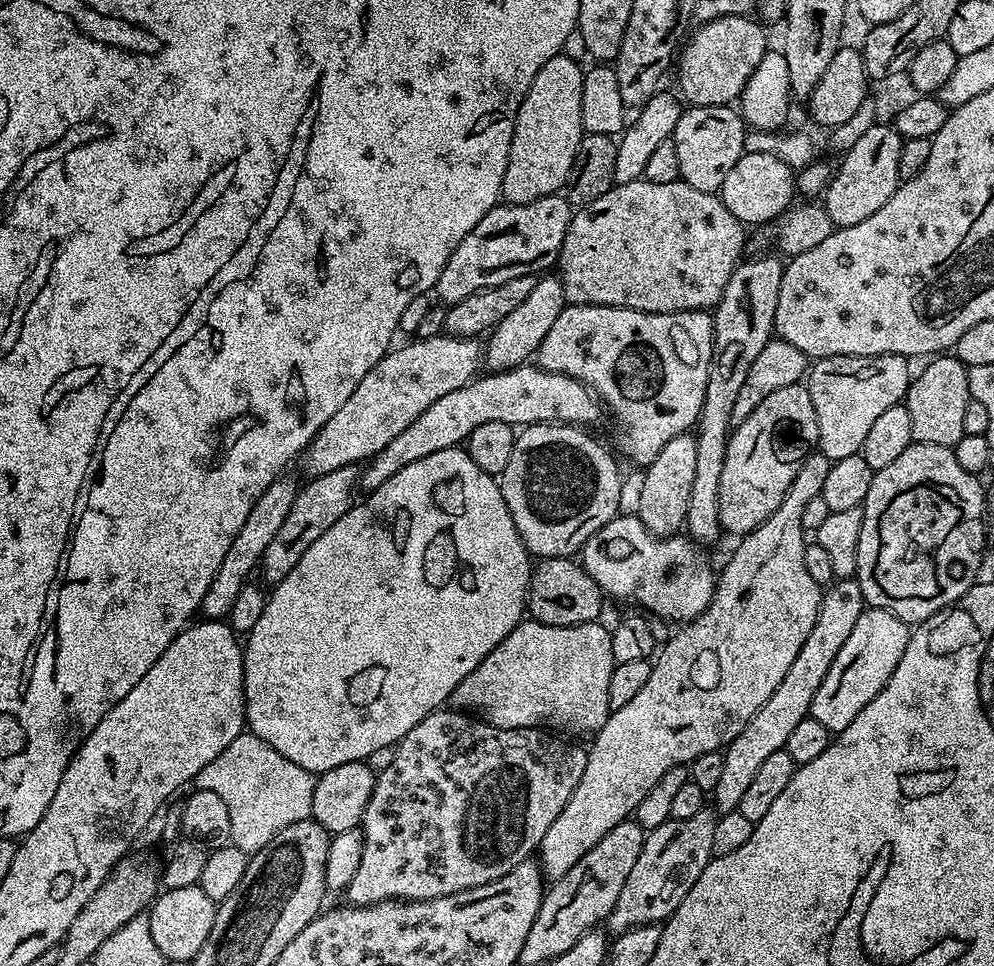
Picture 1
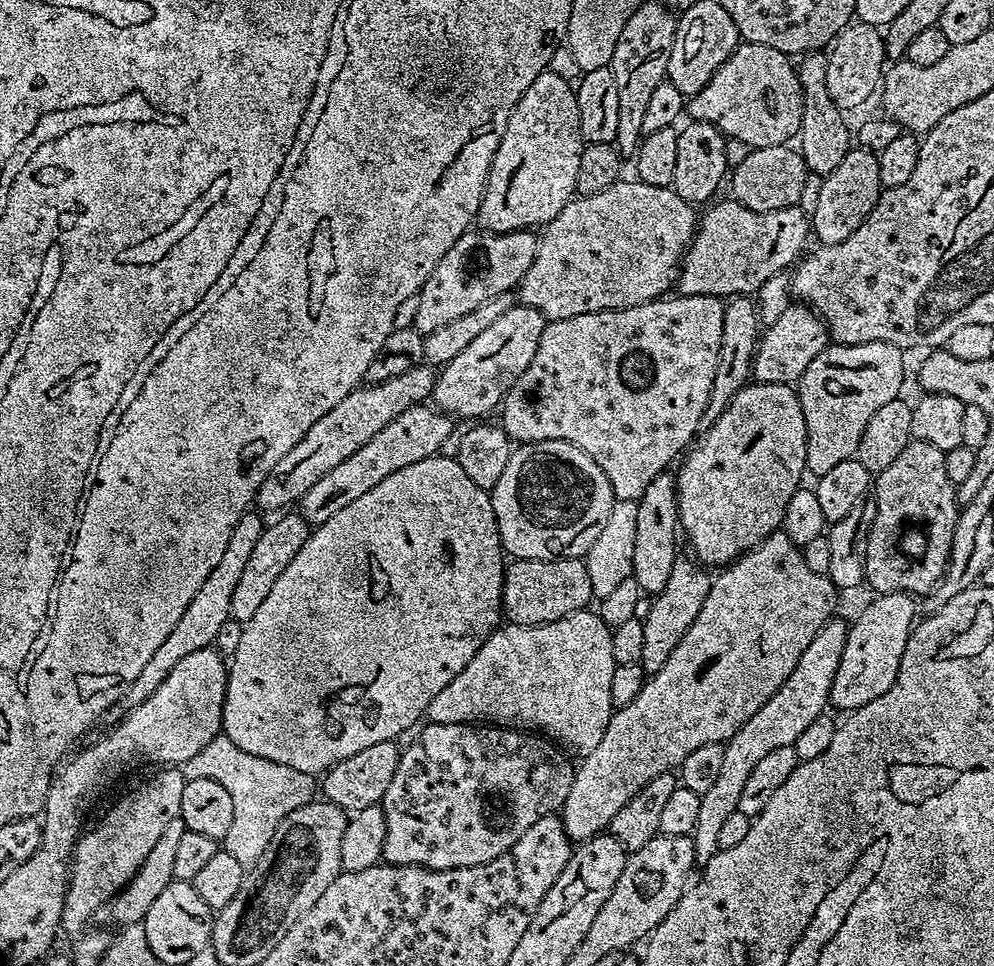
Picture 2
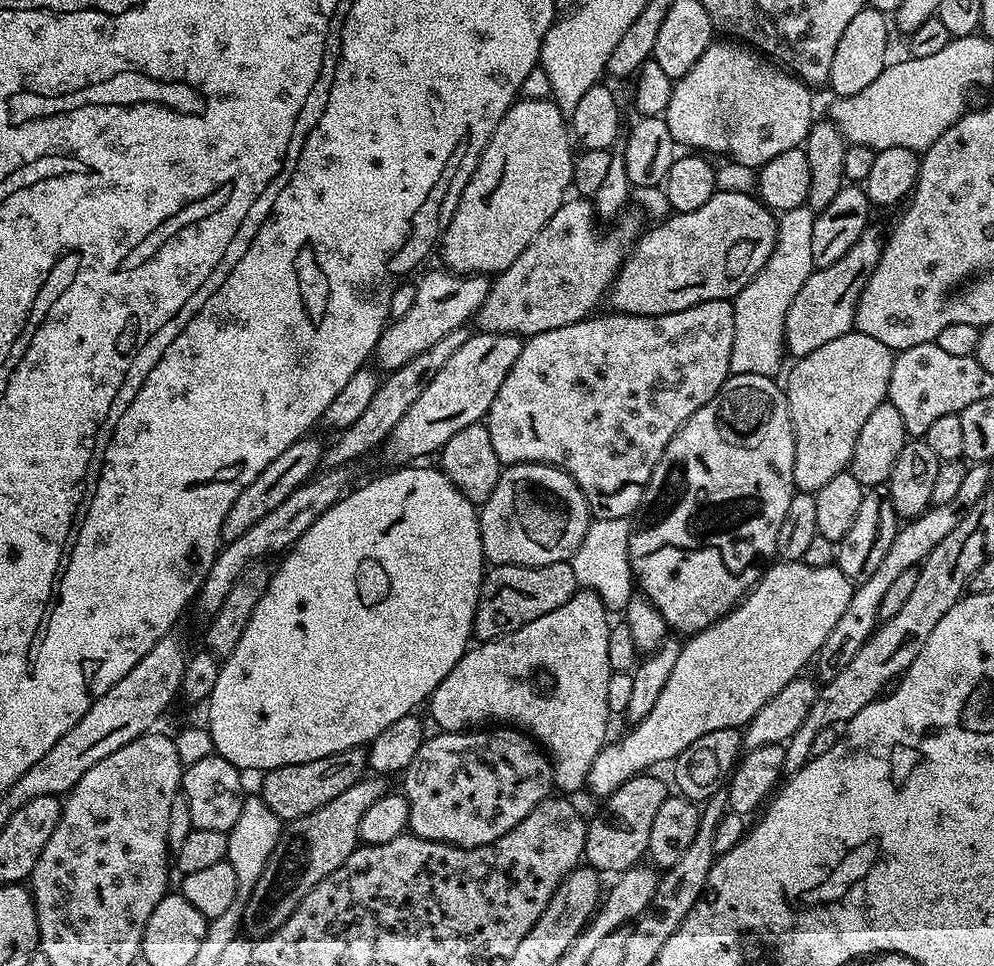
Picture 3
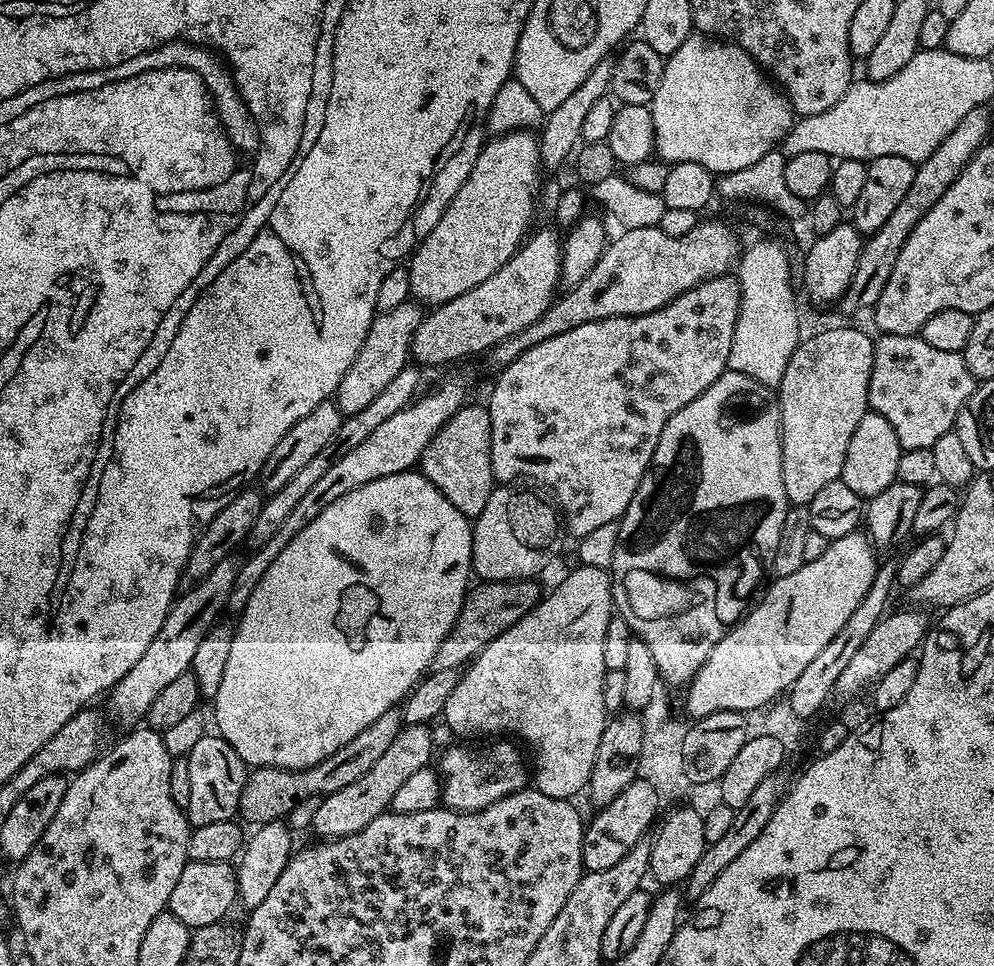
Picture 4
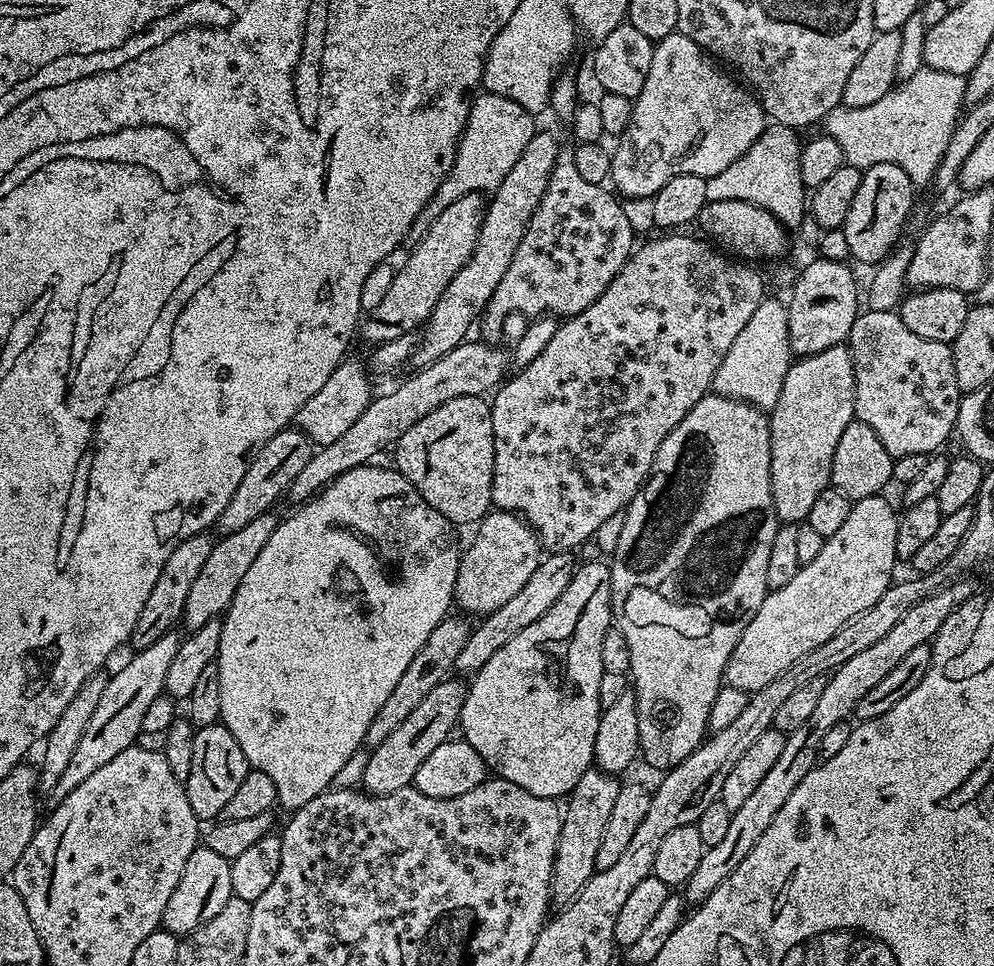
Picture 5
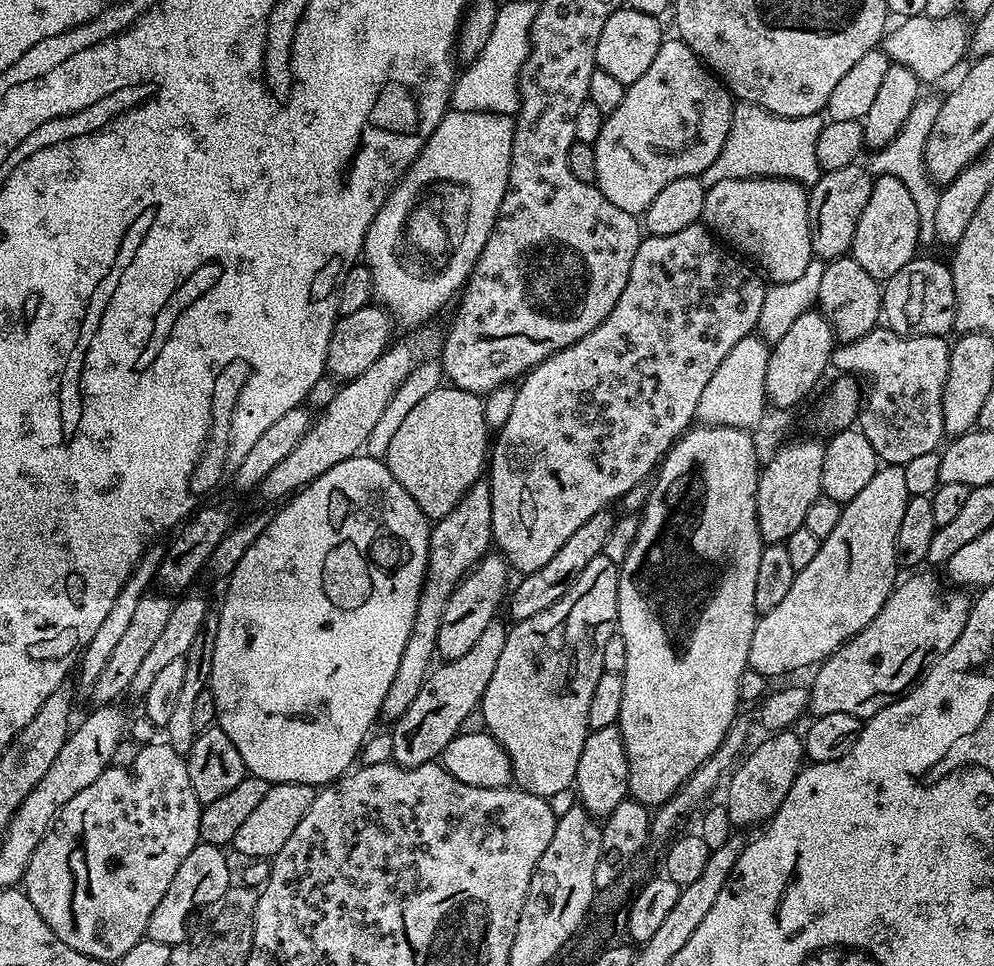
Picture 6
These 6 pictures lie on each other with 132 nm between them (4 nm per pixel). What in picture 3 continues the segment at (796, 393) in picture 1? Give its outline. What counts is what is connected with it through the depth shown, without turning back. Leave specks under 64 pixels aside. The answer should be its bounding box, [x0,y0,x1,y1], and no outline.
[629,374,798,634]

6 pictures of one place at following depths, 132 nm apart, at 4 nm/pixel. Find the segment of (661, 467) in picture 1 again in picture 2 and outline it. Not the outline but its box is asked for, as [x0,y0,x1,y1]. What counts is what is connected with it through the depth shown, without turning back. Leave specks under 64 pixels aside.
[631,470,680,594]

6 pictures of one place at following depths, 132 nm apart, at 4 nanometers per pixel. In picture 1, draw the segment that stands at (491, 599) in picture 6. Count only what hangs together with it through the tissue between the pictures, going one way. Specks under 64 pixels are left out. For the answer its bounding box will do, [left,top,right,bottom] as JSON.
[498,424,622,557]

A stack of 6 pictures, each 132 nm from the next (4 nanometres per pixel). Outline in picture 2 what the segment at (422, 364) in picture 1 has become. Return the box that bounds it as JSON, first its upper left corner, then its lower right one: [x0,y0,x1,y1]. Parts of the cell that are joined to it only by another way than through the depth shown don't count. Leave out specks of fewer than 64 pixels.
[255,366,437,513]

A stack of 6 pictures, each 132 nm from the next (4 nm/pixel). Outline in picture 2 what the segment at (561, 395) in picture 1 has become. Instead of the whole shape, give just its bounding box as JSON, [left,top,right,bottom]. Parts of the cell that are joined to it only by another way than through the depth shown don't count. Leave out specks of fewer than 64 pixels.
[298,402,453,526]

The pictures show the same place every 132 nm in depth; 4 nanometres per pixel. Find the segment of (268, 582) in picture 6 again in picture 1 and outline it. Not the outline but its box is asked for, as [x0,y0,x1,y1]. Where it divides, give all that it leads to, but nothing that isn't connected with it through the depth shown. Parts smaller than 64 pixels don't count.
[243,447,533,774]

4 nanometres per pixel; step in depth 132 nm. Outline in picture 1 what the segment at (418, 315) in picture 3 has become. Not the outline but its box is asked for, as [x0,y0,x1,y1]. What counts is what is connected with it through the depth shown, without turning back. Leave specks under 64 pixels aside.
[434,195,574,306]

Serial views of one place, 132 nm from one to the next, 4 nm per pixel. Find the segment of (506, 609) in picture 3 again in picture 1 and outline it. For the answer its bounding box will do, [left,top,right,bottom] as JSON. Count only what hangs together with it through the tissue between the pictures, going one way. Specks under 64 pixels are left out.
[526,556,606,626]

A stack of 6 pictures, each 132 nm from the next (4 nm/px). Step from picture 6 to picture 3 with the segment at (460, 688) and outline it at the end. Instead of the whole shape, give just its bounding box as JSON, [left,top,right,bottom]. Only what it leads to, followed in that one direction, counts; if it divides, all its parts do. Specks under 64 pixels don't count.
[242,774,386,938]

